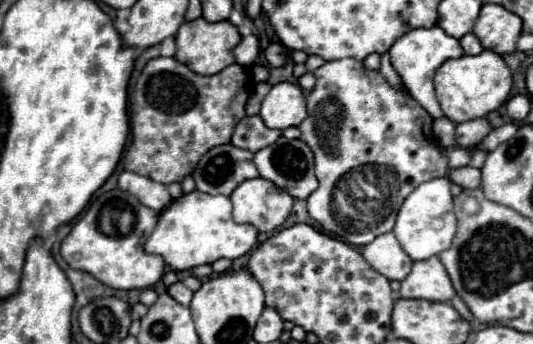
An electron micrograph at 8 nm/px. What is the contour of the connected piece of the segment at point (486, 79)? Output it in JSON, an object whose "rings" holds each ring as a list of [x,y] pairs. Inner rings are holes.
{"rings":[[[483,50],[477,56],[461,56],[455,60],[447,60],[435,72],[435,96],[441,104],[443,114],[455,124],[483,118],[489,112],[497,110],[507,100],[511,86],[511,70],[493,50]]]}

